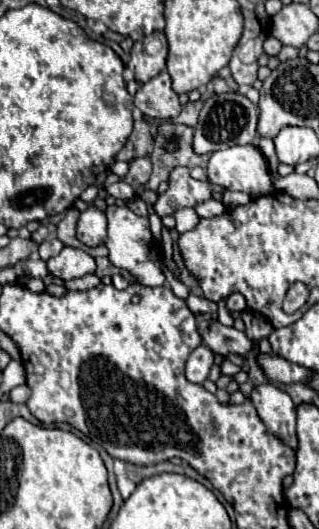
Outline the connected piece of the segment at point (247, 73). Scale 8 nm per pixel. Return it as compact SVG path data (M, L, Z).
M233 55L231 63L229 63L229 69L231 69L231 75L233 79L239 83L239 85L253 85L255 79L257 79L257 63L253 65L245 65L237 55Z

